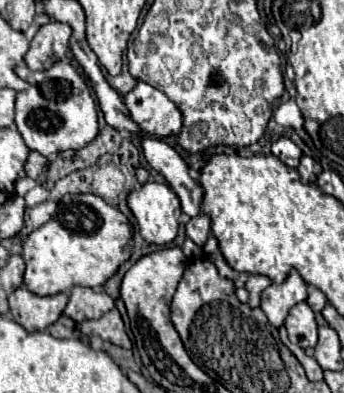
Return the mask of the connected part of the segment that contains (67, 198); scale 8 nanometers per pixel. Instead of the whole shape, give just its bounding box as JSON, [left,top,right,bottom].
[22,193,132,295]

